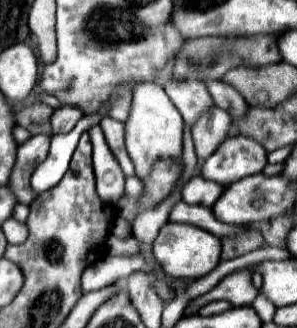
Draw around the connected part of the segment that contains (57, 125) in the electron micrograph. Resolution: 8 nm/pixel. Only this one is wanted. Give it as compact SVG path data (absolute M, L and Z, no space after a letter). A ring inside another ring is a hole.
M63 106L59 110L55 110L53 118L51 118L51 128L53 134L67 134L73 130L73 126L83 118L83 112L75 106Z

